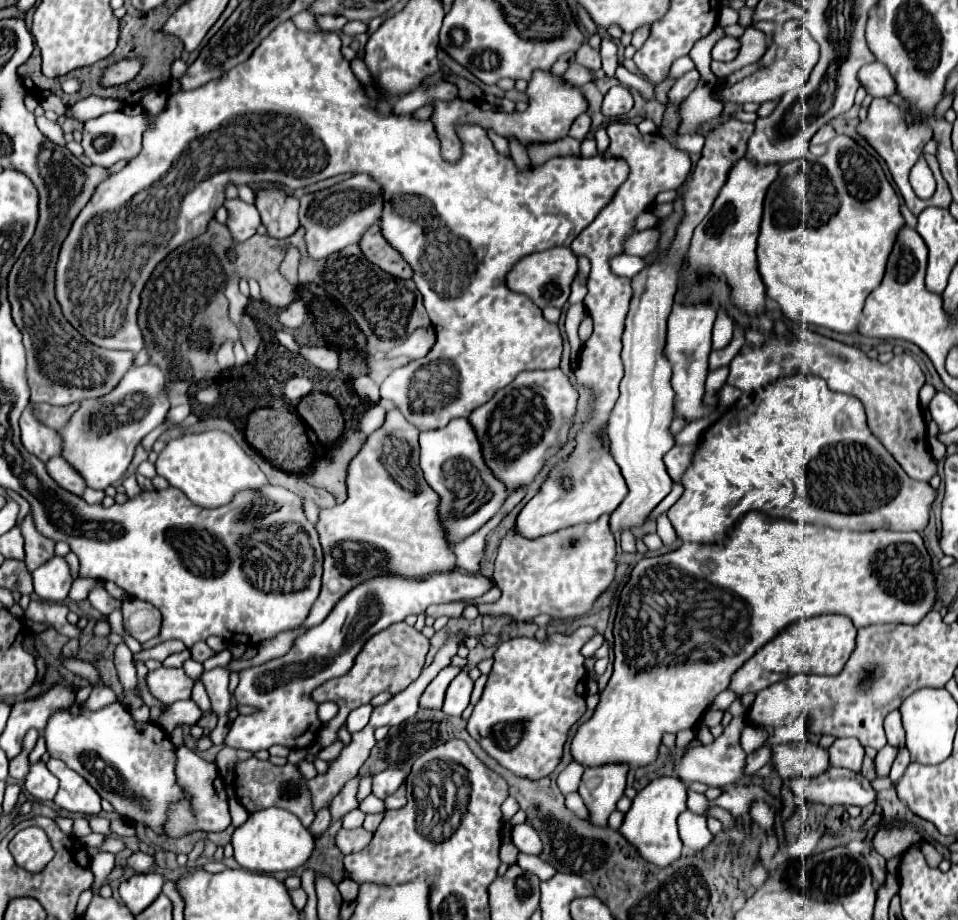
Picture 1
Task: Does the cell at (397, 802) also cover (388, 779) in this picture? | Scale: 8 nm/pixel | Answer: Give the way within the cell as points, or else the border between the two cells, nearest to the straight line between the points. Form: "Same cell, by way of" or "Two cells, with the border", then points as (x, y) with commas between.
Two cells, with the border (385, 801), (385, 798), (388, 798), (391, 794), (394, 794), (400, 787), (402, 787), (402, 785), (405, 784)

